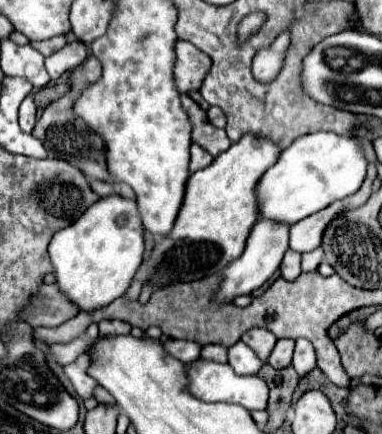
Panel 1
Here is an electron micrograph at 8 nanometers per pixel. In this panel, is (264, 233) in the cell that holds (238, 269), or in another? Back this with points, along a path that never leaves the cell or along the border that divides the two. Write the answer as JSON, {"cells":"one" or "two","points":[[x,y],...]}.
{"cells":"one","points":[[257,253]]}

